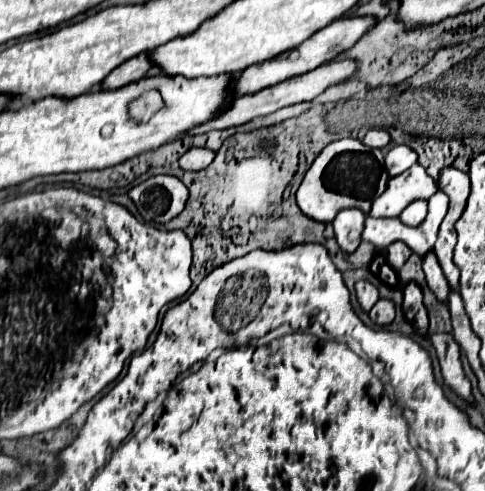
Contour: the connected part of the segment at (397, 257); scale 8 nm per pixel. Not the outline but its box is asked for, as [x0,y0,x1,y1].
[386,241,410,269]

